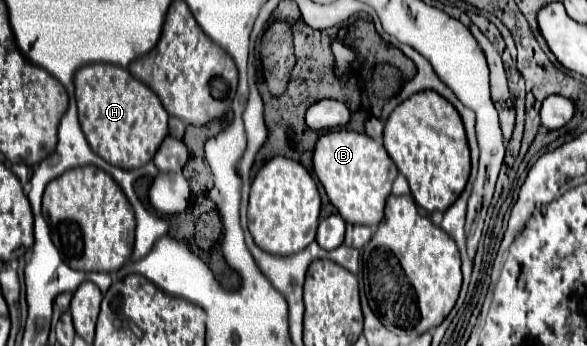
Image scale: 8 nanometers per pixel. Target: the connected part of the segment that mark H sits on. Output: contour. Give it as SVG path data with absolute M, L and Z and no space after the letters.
M105 63L85 65L75 75L75 99L87 143L99 157L121 169L137 169L153 161L159 145L169 135L169 115L159 97L123 67Z

